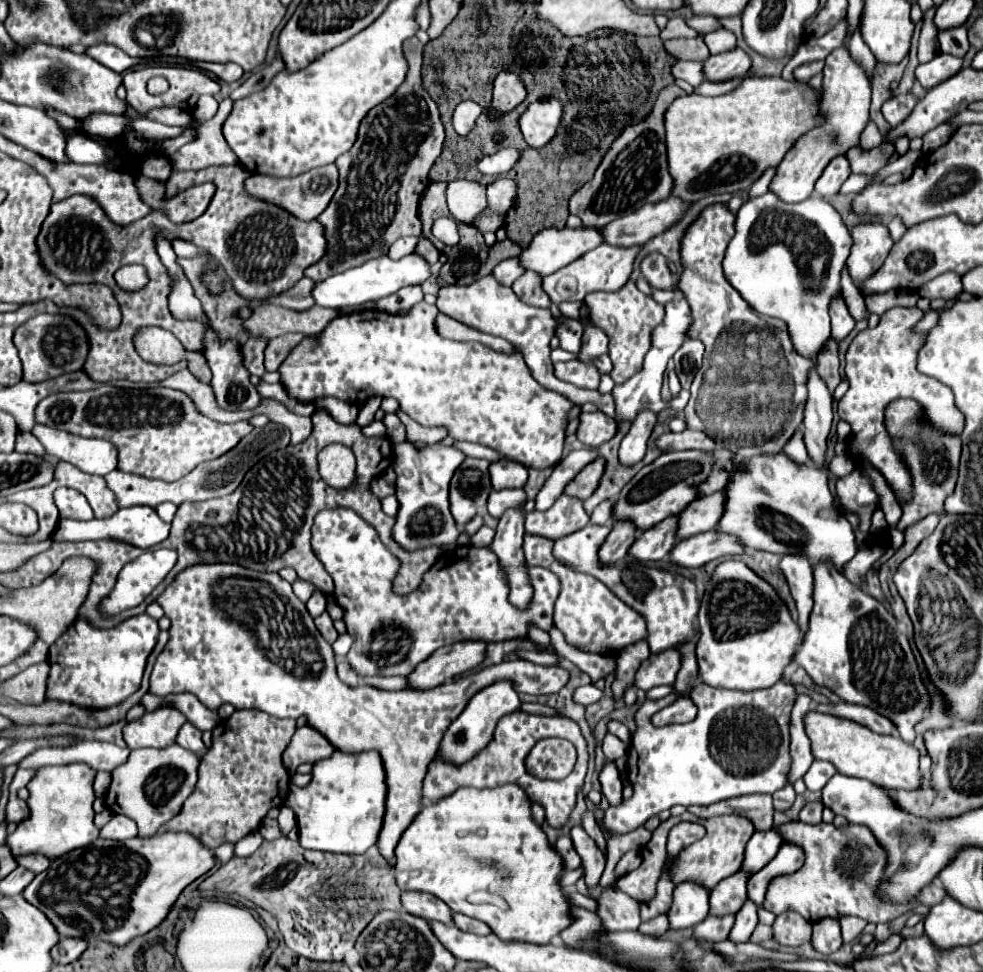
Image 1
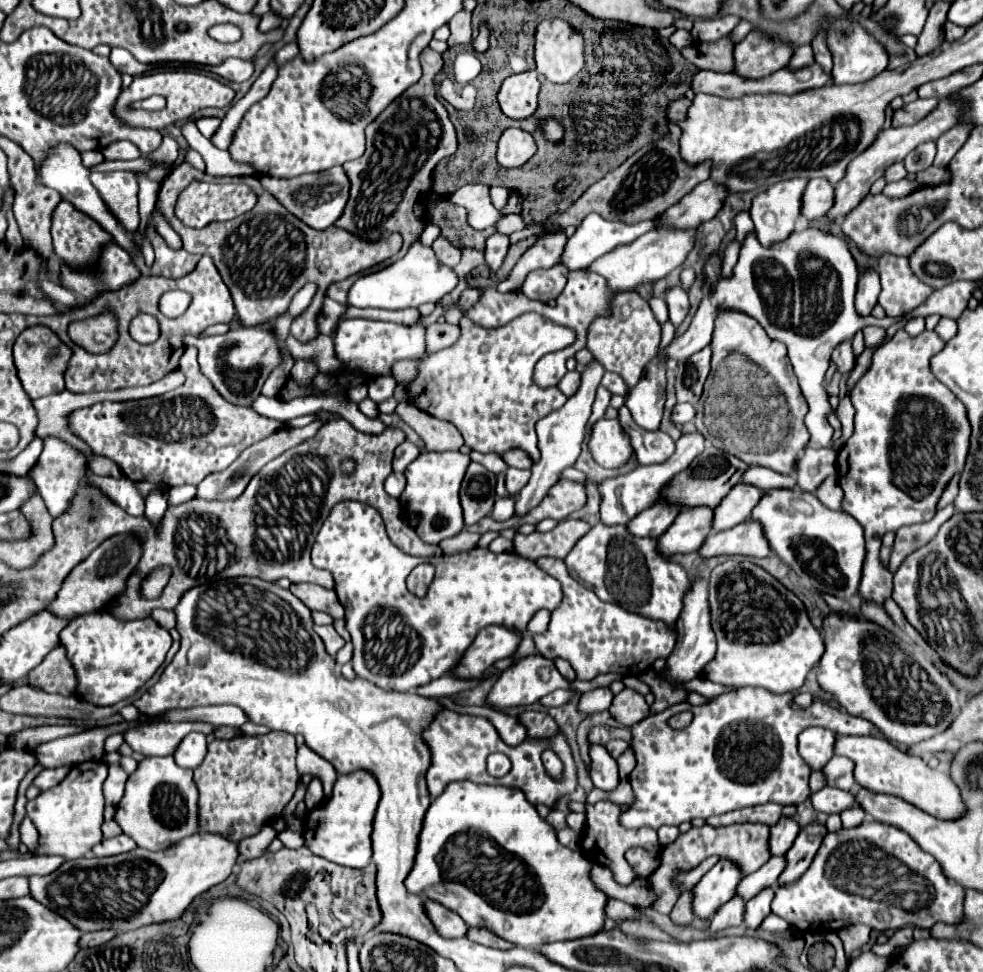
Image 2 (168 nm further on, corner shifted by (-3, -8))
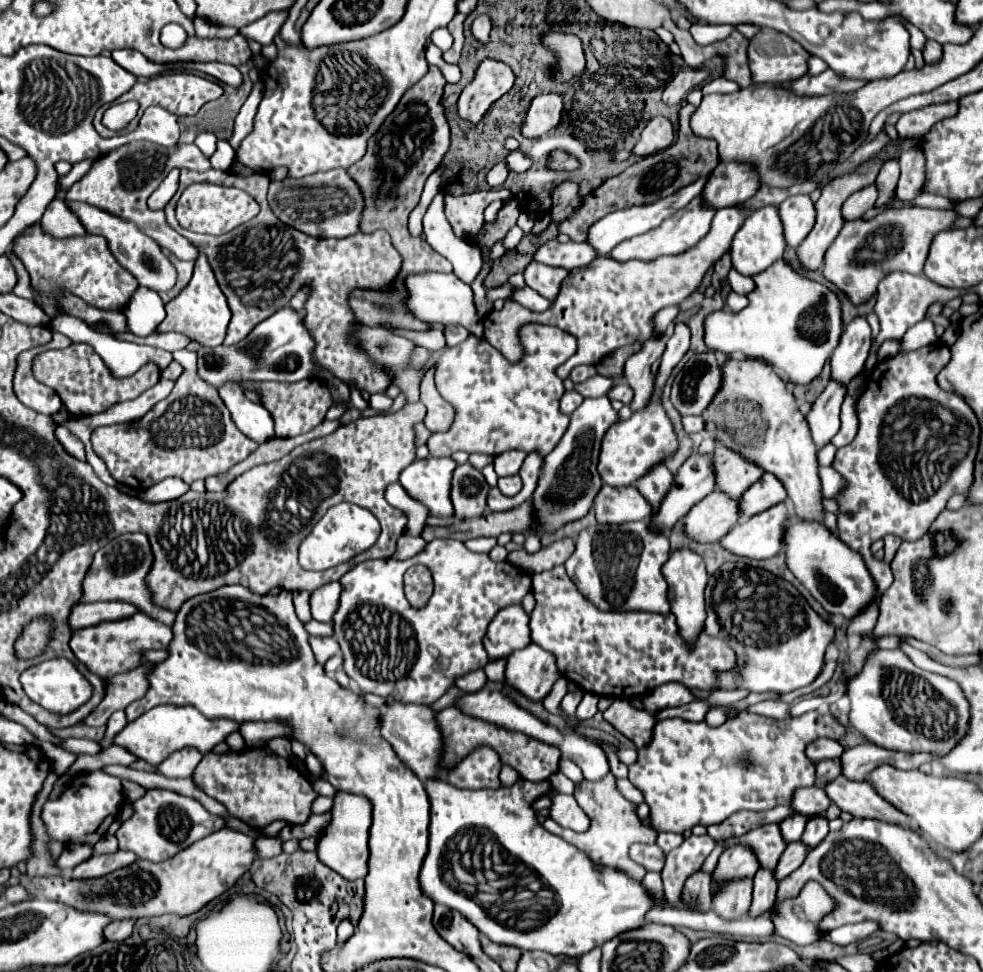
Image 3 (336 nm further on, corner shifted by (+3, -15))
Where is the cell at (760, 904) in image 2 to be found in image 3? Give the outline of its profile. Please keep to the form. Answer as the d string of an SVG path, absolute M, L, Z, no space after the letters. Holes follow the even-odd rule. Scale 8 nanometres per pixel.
M760 868L754 876L754 898L748 914L752 918L766 914L776 902L776 890L778 890L778 880L774 876L774 870Z

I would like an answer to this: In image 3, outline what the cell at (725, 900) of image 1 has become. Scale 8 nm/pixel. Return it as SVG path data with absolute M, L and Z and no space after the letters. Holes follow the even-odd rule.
M790 842L786 852L782 854L782 860L778 862L776 866L776 872L778 872L778 880L782 880L784 876L788 876L790 872L794 872L806 858L806 854L810 852L810 848L804 844L804 842Z

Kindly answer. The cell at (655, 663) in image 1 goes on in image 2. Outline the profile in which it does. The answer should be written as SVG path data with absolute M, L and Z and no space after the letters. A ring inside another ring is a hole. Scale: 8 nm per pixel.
M696 581L692 585L692 593L684 597L684 609L682 615L678 617L676 623L676 647L674 651L666 657L666 669L660 675L668 683L684 683L694 677L698 677L708 661L712 661L716 653L716 639L710 629L710 617L708 617L708 583L706 581Z

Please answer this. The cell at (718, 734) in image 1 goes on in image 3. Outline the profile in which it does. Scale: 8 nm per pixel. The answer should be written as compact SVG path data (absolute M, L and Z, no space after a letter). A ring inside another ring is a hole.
M740 712L736 718L732 720L726 720L722 726L718 728L710 728L706 722L686 722L686 720L680 720L680 718L672 718L672 720L660 720L656 726L654 726L654 736L652 736L652 742L650 746L646 748L640 748L638 750L638 762L630 766L630 782L642 790L644 794L644 800L646 804L650 806L650 820L652 820L652 828L656 828L658 832L678 832L682 834L684 830L696 826L696 824L702 824L702 826L710 826L710 824L716 824L716 822L722 822L726 820L728 816L732 816L734 812L740 812L740 810L770 810L774 806L780 806L780 804L786 804L790 806L790 796L794 792L794 788L800 788L800 786L812 786L814 780L816 780L816 766L814 762L808 760L808 756L804 754L806 746L816 740L816 738L834 738L834 740L840 740L842 736L842 726L838 724L838 720L832 716L832 714L820 714L820 712L806 712L798 718L786 718L786 720L770 720L770 718L764 718L764 716L756 716L756 714L748 714L748 712Z

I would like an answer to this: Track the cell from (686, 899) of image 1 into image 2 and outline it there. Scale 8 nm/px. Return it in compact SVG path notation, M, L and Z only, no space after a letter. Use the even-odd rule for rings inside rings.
M718 861L694 887L692 887L692 913L696 919L710 919L712 913L716 913L716 909L720 909L720 905L724 905L726 901L730 901L734 897L734 889L740 883L740 877L744 877L740 873L740 869L736 869L736 865L732 865L730 861Z

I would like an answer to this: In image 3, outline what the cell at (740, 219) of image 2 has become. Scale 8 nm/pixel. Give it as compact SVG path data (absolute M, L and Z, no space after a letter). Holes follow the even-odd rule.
M730 272L728 274L728 282L730 282L730 286L732 286L732 290L736 292L736 294L750 294L752 290L754 290L754 280L752 278L742 278L742 276L738 276L736 272Z

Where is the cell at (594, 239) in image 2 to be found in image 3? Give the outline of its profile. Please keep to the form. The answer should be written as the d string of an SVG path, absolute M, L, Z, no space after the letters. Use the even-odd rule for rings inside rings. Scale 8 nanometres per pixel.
M702 176L702 178L698 178L694 184L688 184L686 188L680 188L678 192L674 192L674 196L666 196L664 200L656 200L656 202L650 202L650 204L642 204L642 206L622 208L622 210L616 210L616 212L604 216L602 220L598 220L598 222L590 228L588 242L590 242L594 248L598 248L598 252L600 252L602 256L610 254L620 242L630 240L630 238L634 238L634 236L640 236L640 234L646 234L646 232L658 228L670 214L674 214L678 208L684 208L692 198L696 198L698 194L702 194L706 180L708 180L708 176Z

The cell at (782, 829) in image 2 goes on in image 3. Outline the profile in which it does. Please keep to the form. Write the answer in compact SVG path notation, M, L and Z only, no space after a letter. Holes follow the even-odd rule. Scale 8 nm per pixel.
M792 814L792 816L788 816L786 820L782 820L780 830L782 830L784 840L786 840L786 842L800 840L806 822L808 822L808 816L802 816L802 814Z

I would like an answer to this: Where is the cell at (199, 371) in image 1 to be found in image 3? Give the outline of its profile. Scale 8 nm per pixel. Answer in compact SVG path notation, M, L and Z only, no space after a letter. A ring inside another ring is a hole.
M178 350L174 360L184 366L182 376L176 380L174 390L162 402L158 402L142 420L140 428L128 424L114 424L96 428L92 434L92 446L96 454L106 462L112 478L128 488L146 490L168 476L180 476L192 484L198 478L226 472L246 456L250 456L258 444L246 438L230 418L218 390L198 376L196 352ZM184 444L214 444L208 448L184 446Z

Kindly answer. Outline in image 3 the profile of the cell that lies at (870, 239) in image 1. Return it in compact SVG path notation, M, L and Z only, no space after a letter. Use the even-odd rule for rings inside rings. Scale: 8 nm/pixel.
M866 318L852 320L844 330L838 348L832 354L832 374L830 378L842 386L862 372L872 346L872 334Z

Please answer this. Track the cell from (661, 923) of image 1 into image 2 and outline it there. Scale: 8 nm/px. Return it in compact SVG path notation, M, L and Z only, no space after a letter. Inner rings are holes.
M684 891L684 893L678 897L678 901L676 901L676 905L674 905L672 913L670 913L670 919L672 919L674 925L688 925L688 923L694 921L690 901L692 901L692 893L690 893L690 891Z

